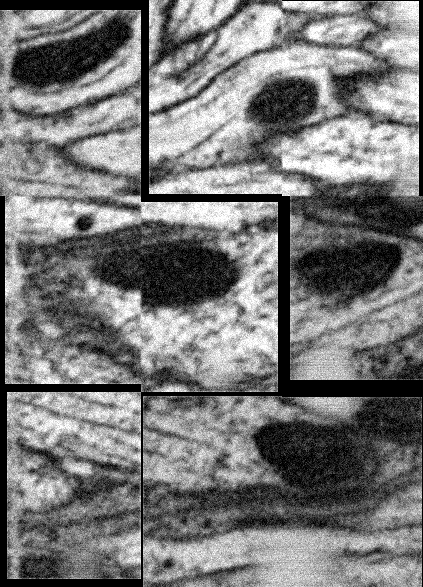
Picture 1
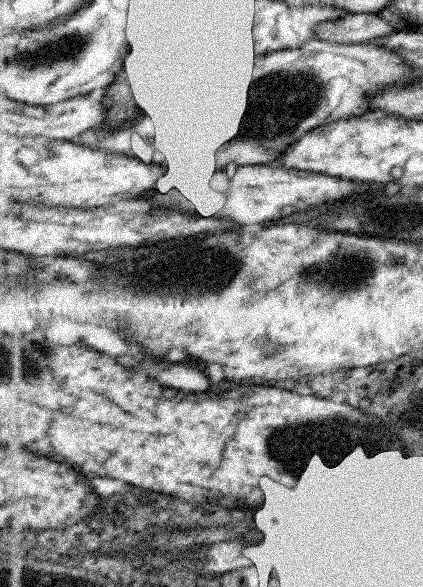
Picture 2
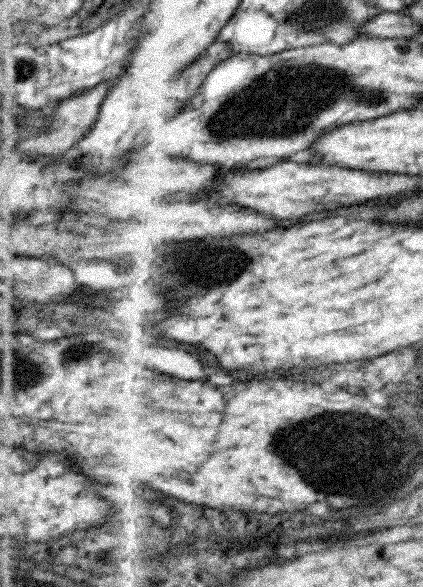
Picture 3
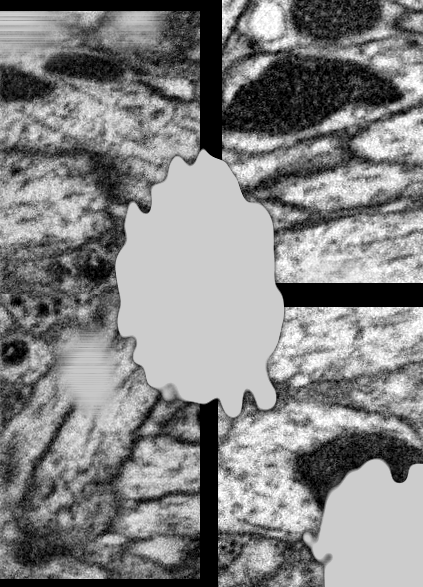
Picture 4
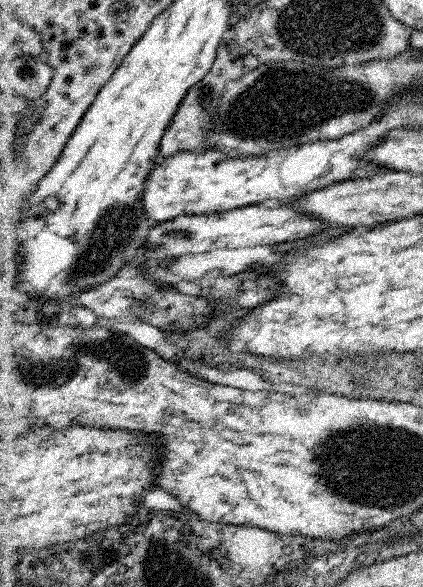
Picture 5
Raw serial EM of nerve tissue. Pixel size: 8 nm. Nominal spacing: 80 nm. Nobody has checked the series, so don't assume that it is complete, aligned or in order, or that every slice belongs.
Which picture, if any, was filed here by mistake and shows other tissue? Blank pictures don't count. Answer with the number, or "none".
none

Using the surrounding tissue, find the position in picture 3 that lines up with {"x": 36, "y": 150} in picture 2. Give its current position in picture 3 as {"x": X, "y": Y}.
{"x": 45, "y": 157}

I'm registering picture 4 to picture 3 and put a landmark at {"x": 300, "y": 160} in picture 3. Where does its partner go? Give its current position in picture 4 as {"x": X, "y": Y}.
{"x": 310, "y": 155}

